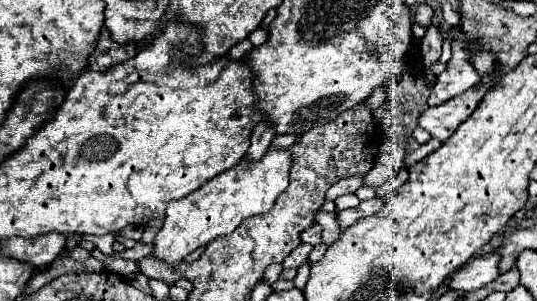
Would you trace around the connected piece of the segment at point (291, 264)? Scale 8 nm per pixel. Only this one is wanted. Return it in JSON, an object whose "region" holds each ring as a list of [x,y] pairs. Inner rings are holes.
{"region":[[[299,244],[299,246],[283,260],[283,268],[299,268],[299,266],[307,260],[307,256],[309,256],[311,250],[313,250],[313,246],[309,246],[309,244]]]}

